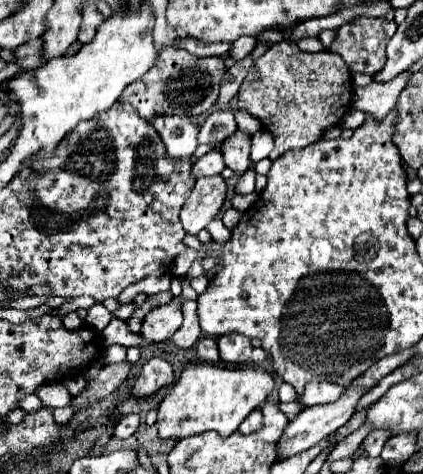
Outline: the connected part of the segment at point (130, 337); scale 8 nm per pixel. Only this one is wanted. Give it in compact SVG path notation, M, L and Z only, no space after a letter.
M115 316L111 318L109 326L101 332L101 336L103 336L105 346L109 346L109 344L123 344L123 346L140 347L149 343L147 340L137 338L137 334L133 334L133 332L129 330L129 326L127 326L123 320L115 318Z

